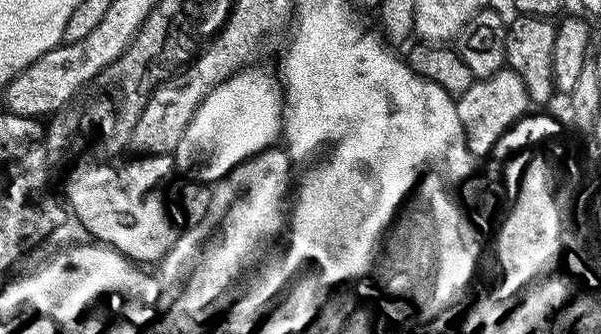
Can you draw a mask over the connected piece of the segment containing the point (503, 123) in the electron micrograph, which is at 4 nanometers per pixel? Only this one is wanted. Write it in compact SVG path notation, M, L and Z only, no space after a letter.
M504 69L471 83L469 89L465 89L465 93L458 96L455 104L471 156L480 157L479 155L487 154L490 156L499 139L528 114L527 107L529 108L527 90L515 71Z

